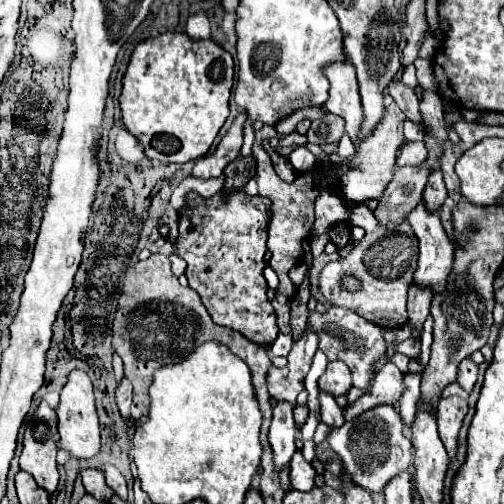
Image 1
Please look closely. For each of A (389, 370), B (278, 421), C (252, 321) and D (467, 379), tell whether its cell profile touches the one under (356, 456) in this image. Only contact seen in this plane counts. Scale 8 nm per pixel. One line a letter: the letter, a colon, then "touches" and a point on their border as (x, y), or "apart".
A: touches (372, 408)
B: apart
C: apart
D: apart

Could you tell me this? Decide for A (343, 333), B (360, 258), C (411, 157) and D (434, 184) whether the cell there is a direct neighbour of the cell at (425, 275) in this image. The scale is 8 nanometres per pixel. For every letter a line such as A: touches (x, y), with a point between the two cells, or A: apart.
A: apart
B: touches (418, 249)
C: apart
D: touches (427, 208)

